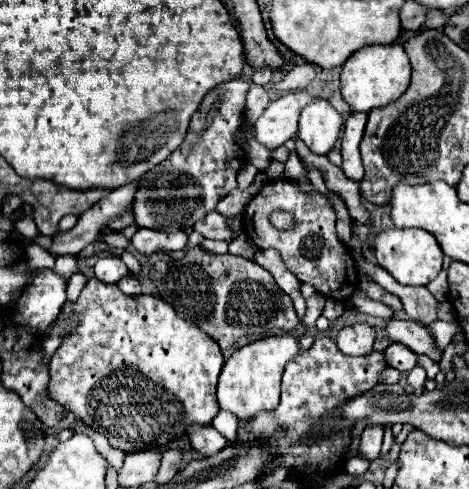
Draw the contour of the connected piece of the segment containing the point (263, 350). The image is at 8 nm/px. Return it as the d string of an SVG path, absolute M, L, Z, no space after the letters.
M270 336L236 350L224 364L218 380L218 406L232 412L240 422L252 420L258 412L272 412L280 402L280 378L290 360L298 356L294 336Z

